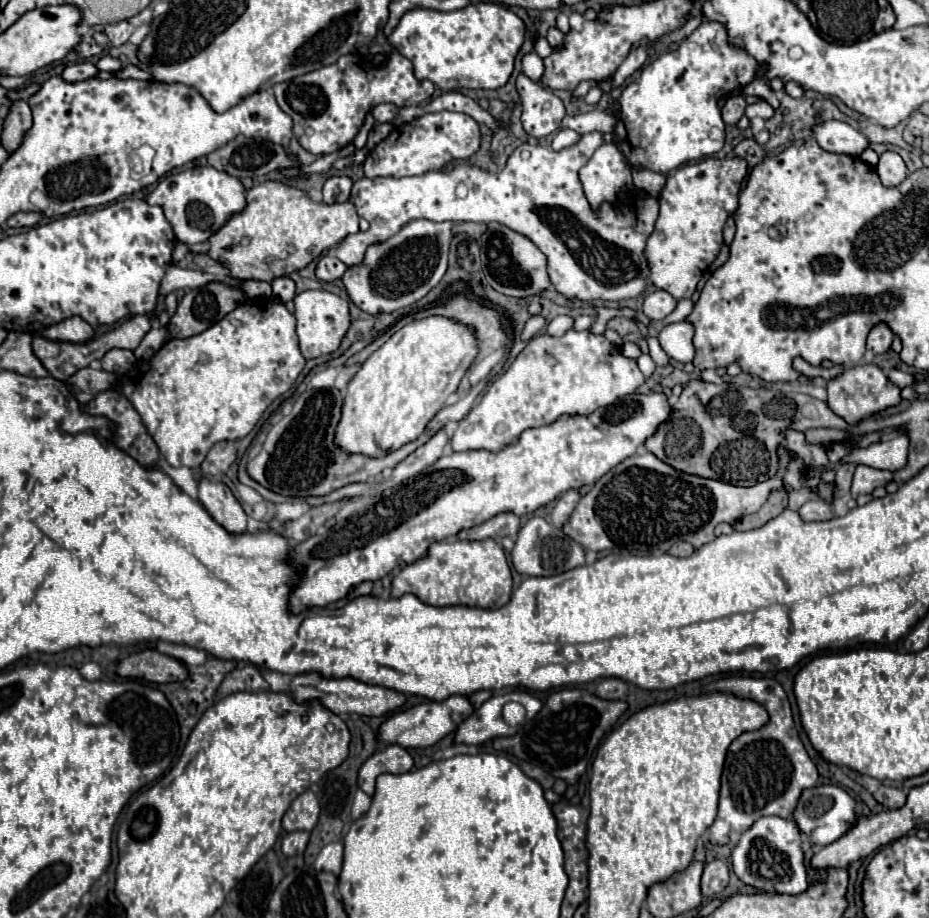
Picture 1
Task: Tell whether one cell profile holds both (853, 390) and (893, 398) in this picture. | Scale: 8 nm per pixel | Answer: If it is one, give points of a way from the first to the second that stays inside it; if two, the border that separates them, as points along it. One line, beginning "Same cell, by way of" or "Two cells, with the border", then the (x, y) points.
Same cell, by way of (858, 395), (873, 407)

